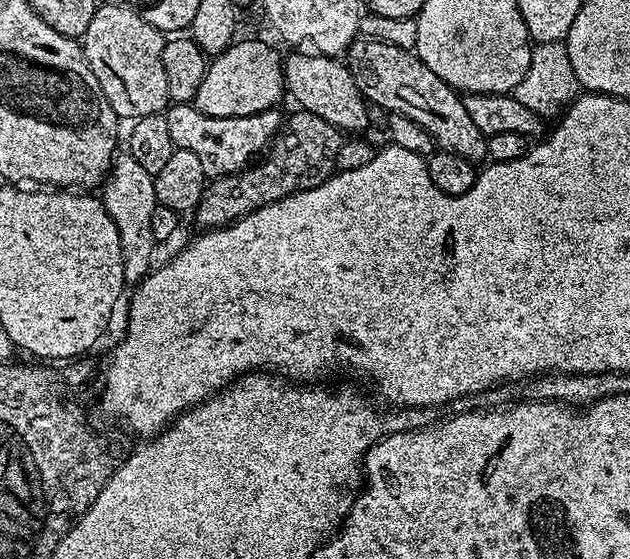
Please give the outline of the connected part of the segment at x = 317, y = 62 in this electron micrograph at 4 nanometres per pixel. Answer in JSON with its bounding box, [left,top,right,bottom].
[283,52,370,132]

